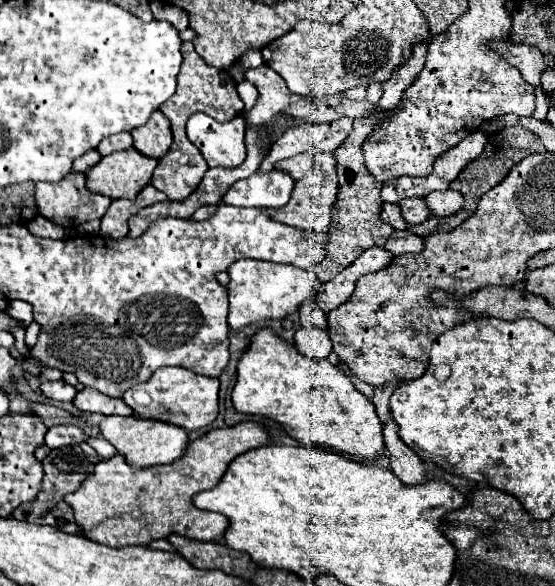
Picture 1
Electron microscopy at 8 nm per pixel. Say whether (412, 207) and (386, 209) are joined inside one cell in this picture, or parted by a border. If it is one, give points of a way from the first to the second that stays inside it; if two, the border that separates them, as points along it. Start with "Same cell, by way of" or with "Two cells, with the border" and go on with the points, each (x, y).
Two cells, with the border (398, 204), (401, 211), (401, 216), (403, 216), (403, 220), (407, 221), (408, 225)

